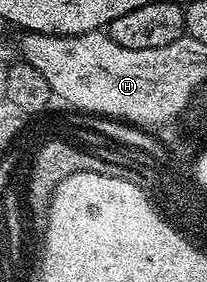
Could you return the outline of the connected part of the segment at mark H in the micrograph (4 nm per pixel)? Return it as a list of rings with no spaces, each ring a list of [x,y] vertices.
[[[100,29],[80,35],[46,35],[29,31],[22,37],[24,39],[18,40],[17,47],[25,63],[37,71],[43,71],[43,77],[48,81],[50,90],[55,87],[55,90],[70,99],[71,103],[79,104],[80,112],[86,112],[91,117],[120,120],[145,129],[148,123],[159,123],[159,120],[167,119],[168,116],[179,119],[181,109],[189,106],[179,97],[167,99],[167,85],[153,83],[151,57],[147,59],[149,49],[125,49],[117,45],[117,41],[113,41],[106,30]]]

